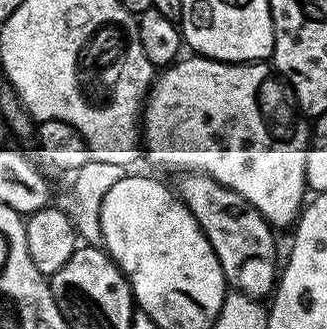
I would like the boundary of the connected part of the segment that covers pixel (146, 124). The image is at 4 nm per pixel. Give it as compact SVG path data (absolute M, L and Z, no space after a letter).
M202 56L180 57L171 63L156 77L145 101L141 106L141 142L144 147L148 146L147 158L159 170L179 170L178 172L198 172L207 175L208 178L217 180L225 188L237 192L257 212L261 212L263 219L273 228L279 226L290 227L298 219L305 206L305 197L308 193L307 181L305 180L305 156L307 152L295 150L295 146L271 146L267 138L263 138L263 126L259 126L259 114L255 114L255 85L259 83L259 78L263 78L263 70L267 67L266 61L261 62L218 62L212 58Z

